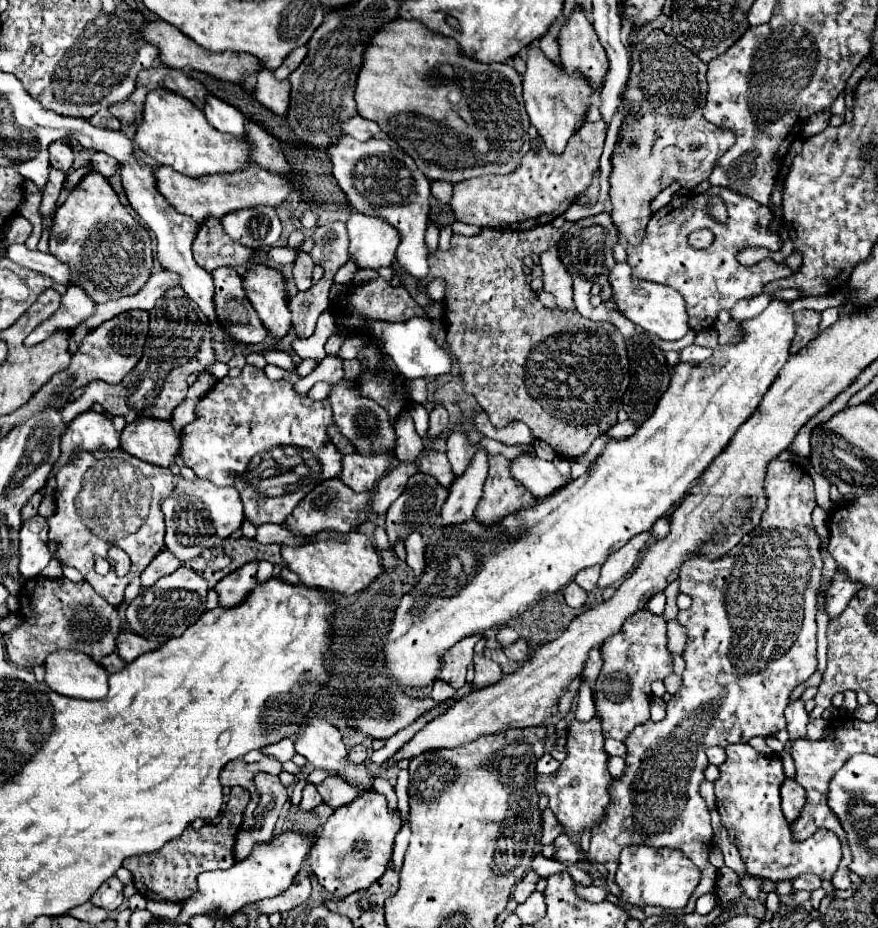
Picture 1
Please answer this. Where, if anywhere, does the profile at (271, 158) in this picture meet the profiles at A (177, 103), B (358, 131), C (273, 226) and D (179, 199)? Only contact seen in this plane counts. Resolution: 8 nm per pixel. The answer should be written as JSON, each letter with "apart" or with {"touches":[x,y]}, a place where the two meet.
{"A":{"touches":[251,146]},"B":"apart","C":"apart","D":{"touches":[268,169]}}

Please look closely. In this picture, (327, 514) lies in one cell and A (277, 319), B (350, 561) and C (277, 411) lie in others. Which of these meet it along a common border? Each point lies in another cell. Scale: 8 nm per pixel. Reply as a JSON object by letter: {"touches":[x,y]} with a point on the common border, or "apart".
{"A":"apart","B":{"touches":[322,531]},"C":{"touches":[307,494]}}

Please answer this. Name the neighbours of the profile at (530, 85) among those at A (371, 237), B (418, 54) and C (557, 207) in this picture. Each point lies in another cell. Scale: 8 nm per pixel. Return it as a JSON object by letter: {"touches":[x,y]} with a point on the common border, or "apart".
{"A":"apart","B":{"touches":[523,101]},"C":{"touches":[564,147]}}

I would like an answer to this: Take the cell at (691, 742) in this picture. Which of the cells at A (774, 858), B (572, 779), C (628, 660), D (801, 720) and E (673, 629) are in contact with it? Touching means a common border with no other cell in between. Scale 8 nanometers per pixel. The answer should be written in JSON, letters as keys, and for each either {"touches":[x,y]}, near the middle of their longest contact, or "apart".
{"A":{"touches":[736,742]},"B":{"touches":[606,805]},"C":{"touches":[634,727]},"D":{"touches":[785,716]},"E":{"touches":[684,634]}}

